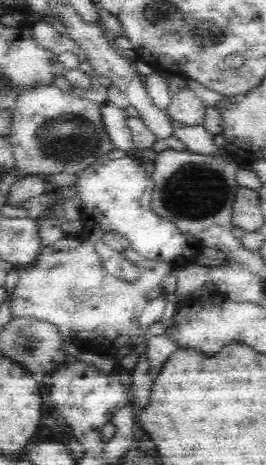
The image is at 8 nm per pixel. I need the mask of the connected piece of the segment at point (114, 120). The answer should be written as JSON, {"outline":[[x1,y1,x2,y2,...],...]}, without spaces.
{"outline":[[106,101,100,108,100,115,102,115,104,129,106,129,112,145,117,150,136,151,132,141,132,134,126,124,125,110]]}

